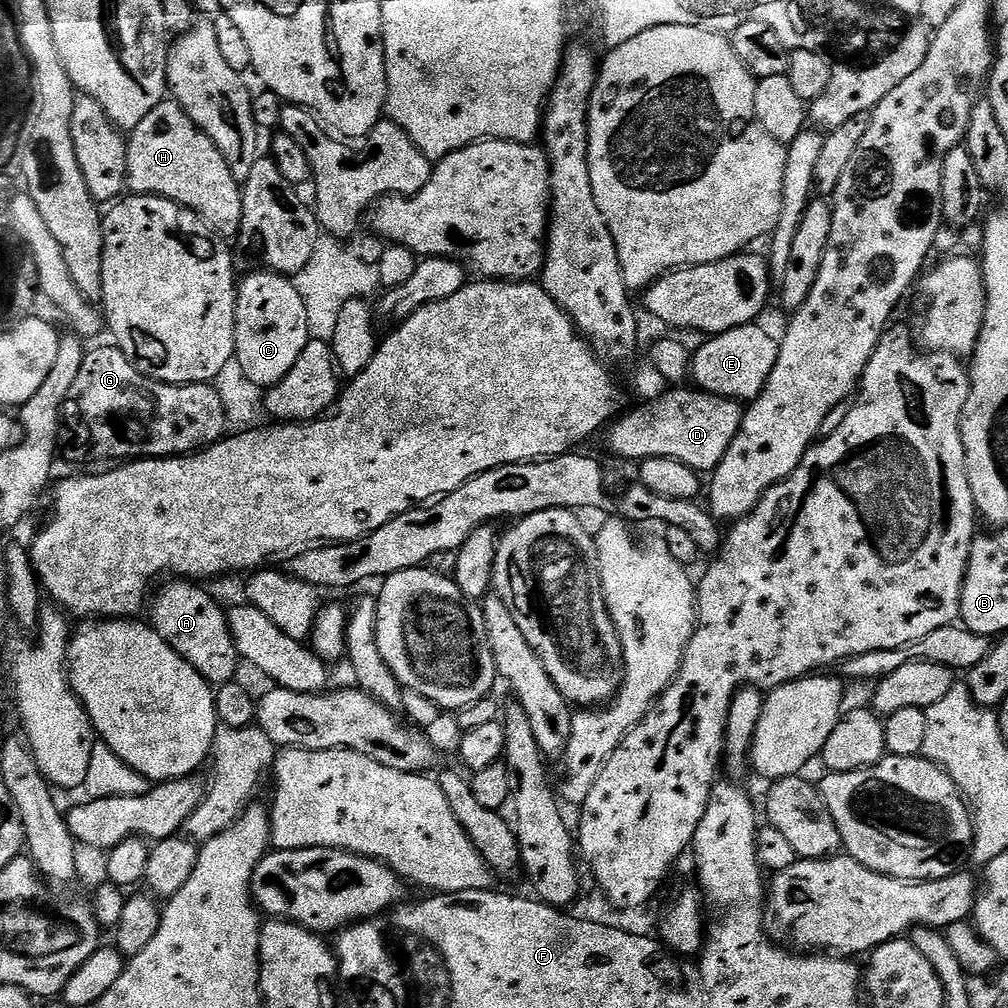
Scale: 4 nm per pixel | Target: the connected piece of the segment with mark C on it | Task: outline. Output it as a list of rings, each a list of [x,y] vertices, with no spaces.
[[[252,270],[248,277],[241,279],[236,293],[236,354],[235,360],[242,362],[242,370],[250,382],[254,382],[262,390],[267,390],[286,374],[298,362],[298,354],[308,344],[310,337],[307,330],[306,308],[299,296],[295,283],[287,276],[267,270]]]

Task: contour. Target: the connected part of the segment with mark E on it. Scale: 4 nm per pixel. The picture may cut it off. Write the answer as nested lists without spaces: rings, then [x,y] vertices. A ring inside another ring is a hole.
[[[759,323],[743,324],[734,330],[717,332],[700,349],[695,349],[690,369],[695,387],[712,396],[725,396],[727,400],[751,402],[758,399],[770,374],[774,370],[777,337],[771,336]]]

